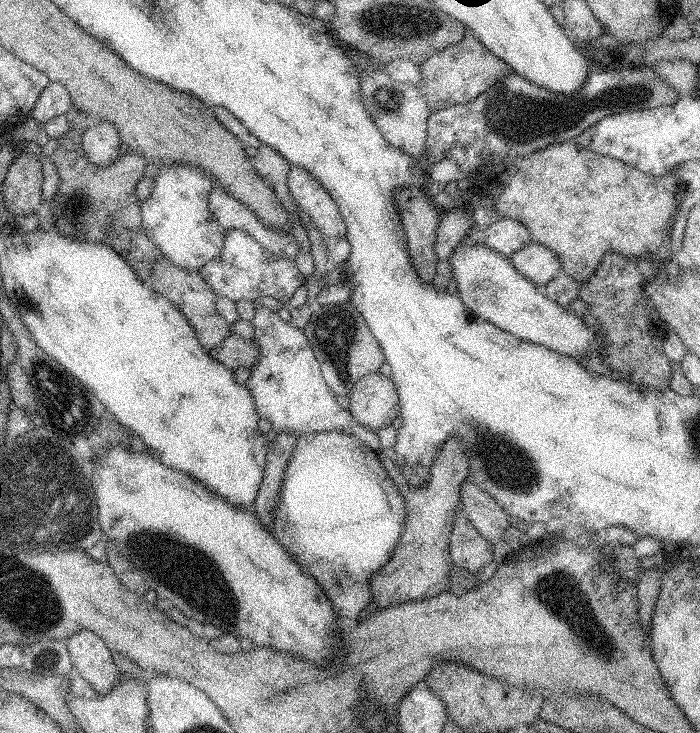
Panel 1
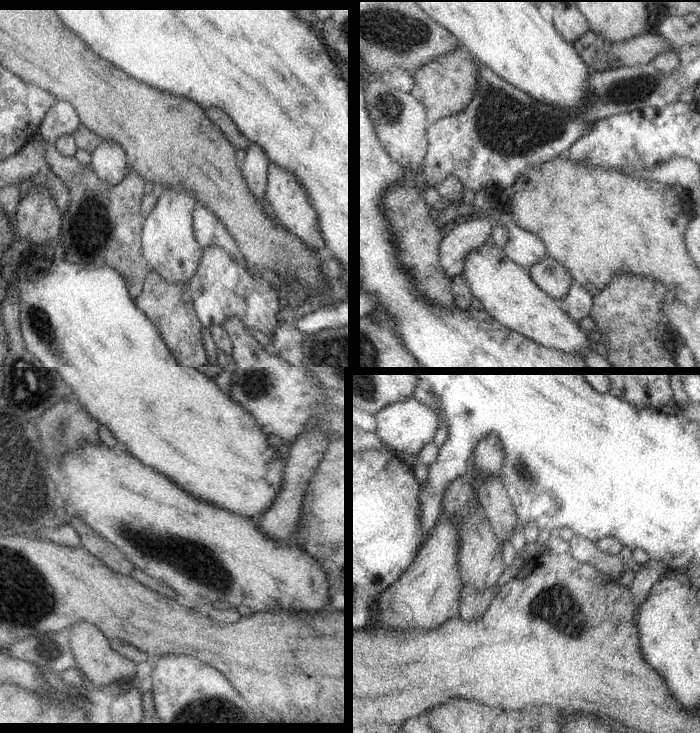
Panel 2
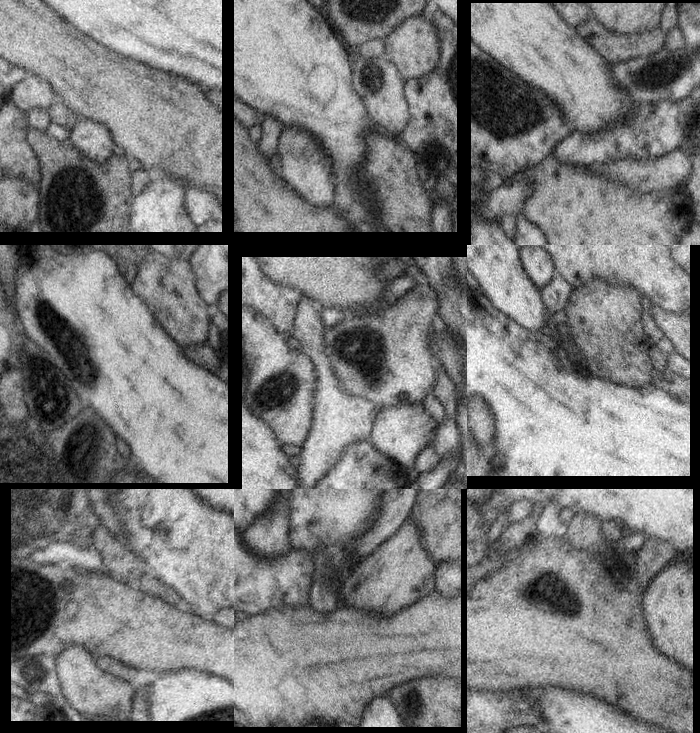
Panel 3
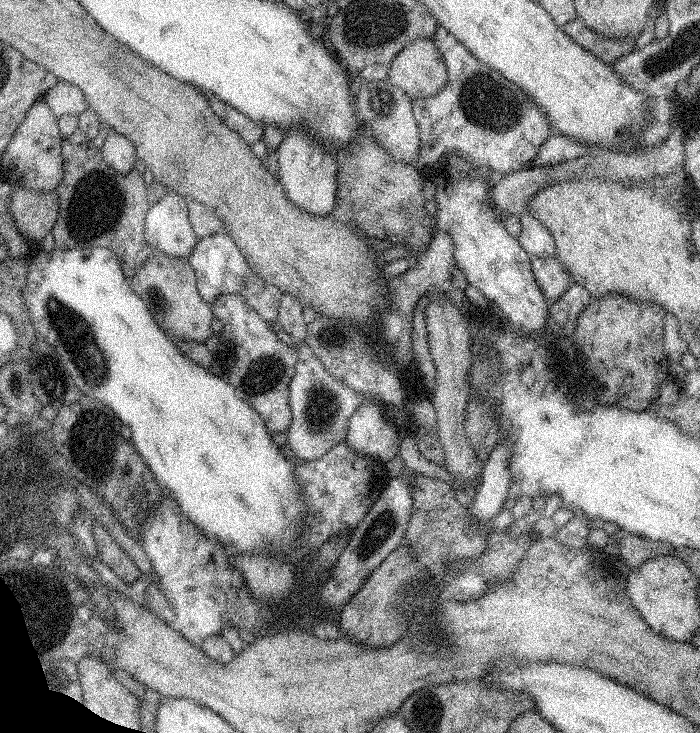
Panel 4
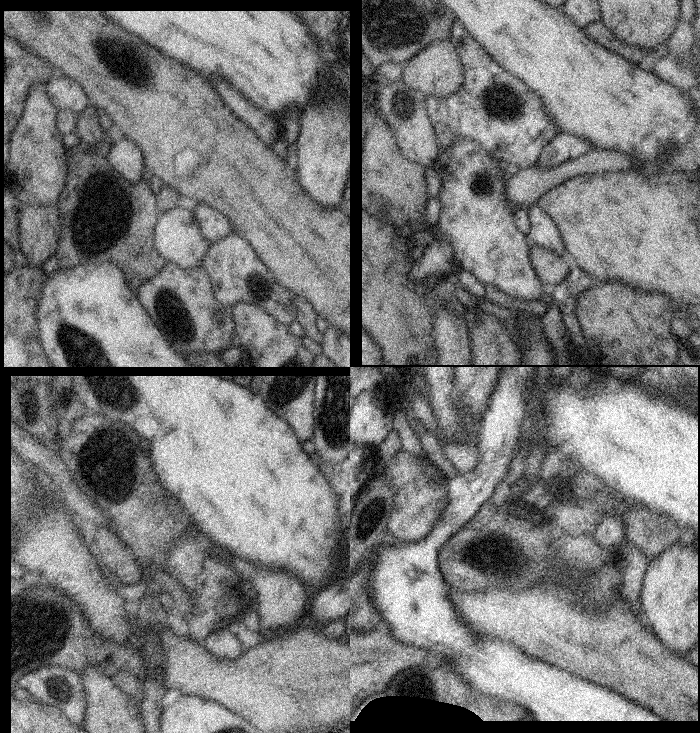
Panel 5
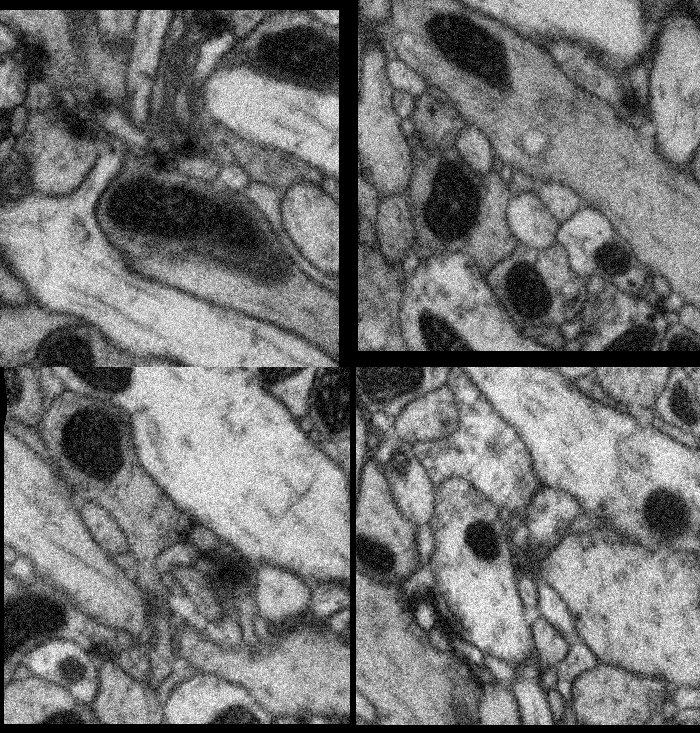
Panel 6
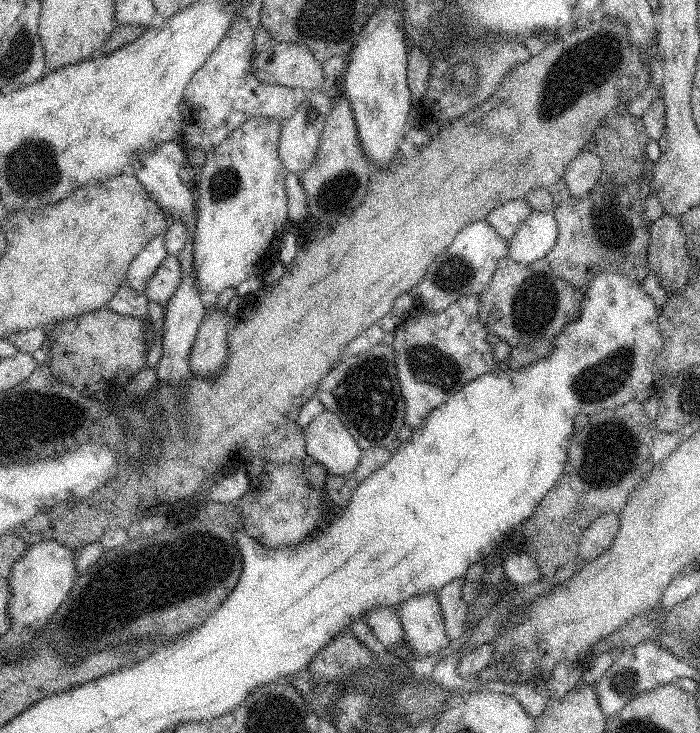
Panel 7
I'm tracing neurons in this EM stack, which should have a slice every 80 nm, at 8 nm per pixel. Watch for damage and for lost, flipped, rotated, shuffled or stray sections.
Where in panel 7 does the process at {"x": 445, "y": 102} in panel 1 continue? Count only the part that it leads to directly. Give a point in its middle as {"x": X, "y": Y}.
{"x": 289, "y": 65}

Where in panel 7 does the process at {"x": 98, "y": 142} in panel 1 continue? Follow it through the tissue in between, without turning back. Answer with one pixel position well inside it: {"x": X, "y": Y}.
{"x": 582, "y": 177}

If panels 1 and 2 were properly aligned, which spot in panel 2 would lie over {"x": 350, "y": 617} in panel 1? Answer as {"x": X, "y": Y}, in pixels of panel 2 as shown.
{"x": 360, "y": 627}

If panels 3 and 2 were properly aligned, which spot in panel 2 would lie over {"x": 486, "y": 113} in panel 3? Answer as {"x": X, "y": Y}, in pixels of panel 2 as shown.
{"x": 495, "y": 135}

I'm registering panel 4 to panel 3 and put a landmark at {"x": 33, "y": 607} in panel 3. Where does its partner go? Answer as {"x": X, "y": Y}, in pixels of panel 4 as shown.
{"x": 47, "y": 608}

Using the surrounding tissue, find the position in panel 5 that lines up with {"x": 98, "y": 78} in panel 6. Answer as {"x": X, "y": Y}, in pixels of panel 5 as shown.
{"x": 456, "y": 415}

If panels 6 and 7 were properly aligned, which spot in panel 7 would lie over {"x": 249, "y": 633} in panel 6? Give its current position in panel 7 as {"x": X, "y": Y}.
{"x": 452, "y": 651}

